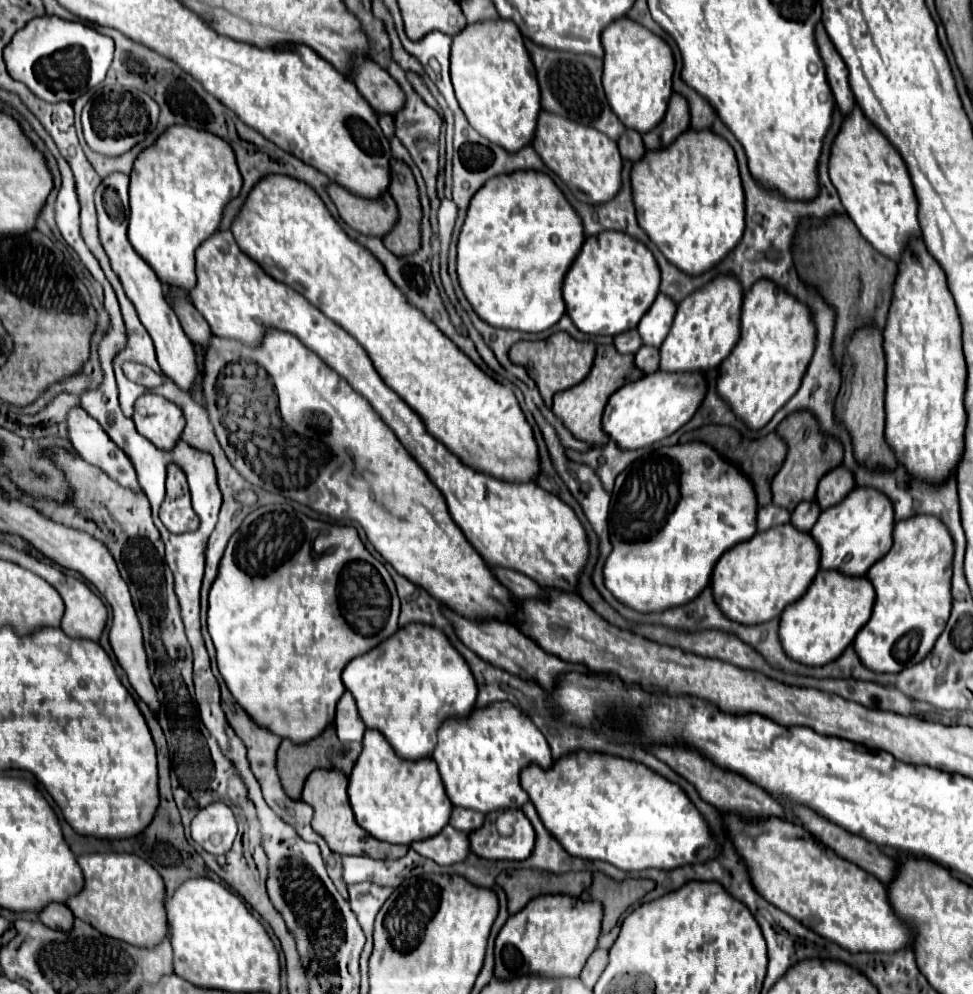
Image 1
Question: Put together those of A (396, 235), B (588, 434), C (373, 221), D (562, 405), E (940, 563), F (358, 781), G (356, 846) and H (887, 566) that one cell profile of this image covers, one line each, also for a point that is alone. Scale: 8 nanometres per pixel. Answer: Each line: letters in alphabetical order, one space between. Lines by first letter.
A
B D
C
E H
F
G

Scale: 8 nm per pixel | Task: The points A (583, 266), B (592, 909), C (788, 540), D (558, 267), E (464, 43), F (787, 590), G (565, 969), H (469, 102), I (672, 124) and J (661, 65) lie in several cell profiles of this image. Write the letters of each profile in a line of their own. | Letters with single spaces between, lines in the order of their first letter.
A
B G
C F
D
E H
I
J

